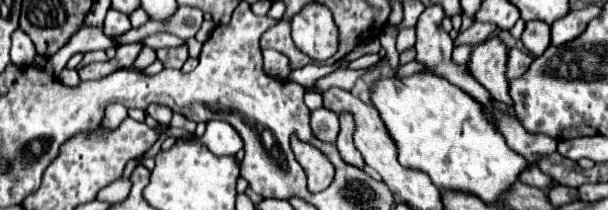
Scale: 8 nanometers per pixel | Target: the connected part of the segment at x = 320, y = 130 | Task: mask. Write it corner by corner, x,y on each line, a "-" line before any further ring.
323,107
315,109
311,111
311,129
317,139
335,145
339,135
339,119
333,111
325,111

